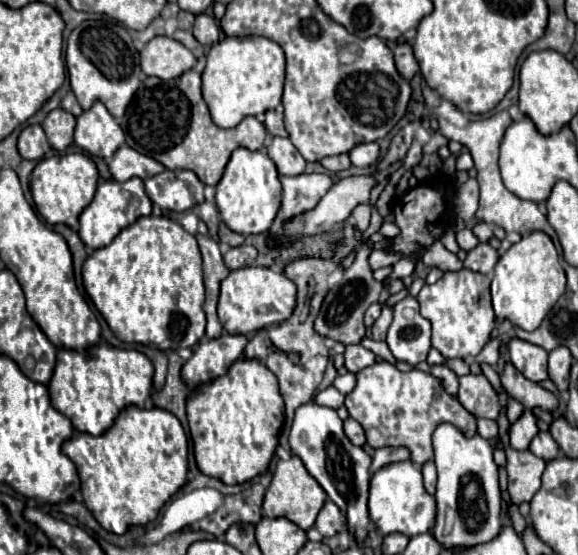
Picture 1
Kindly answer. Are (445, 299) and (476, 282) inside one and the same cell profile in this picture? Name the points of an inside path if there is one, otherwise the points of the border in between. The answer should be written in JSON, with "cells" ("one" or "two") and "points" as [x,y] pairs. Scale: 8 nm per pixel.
{"cells":"one","points":[[457,297],[462,275]]}

